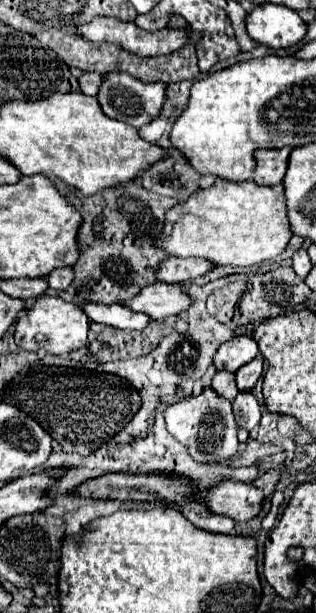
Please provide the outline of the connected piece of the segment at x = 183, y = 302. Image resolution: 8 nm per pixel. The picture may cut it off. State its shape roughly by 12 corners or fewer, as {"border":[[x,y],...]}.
{"border":[[157,281],[129,303],[153,321],[181,315],[191,305],[183,285]]}

